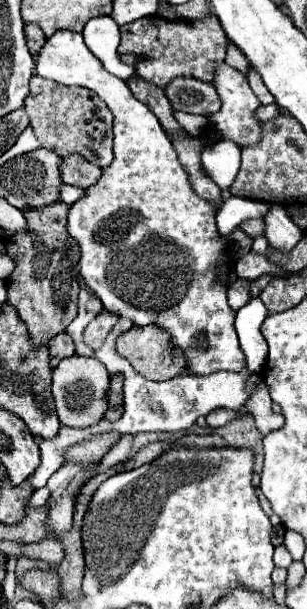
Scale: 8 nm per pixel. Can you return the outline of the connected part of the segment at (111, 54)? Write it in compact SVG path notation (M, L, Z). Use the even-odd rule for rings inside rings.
M97 17L89 19L85 29L83 29L83 39L89 51L103 61L103 67L117 75L119 79L127 81L129 75L133 75L133 67L121 63L117 55L117 45L119 45L119 27L111 17Z

